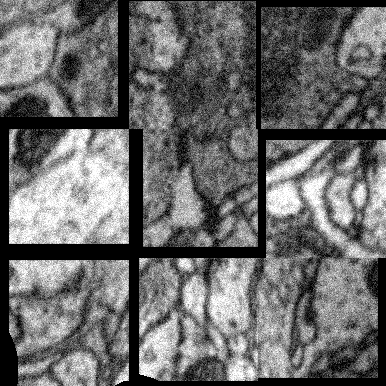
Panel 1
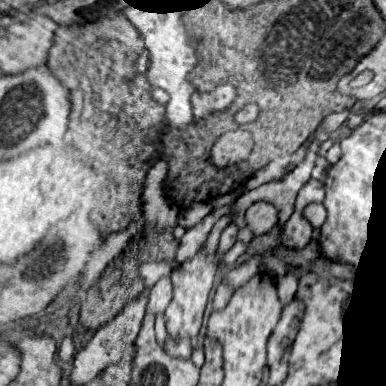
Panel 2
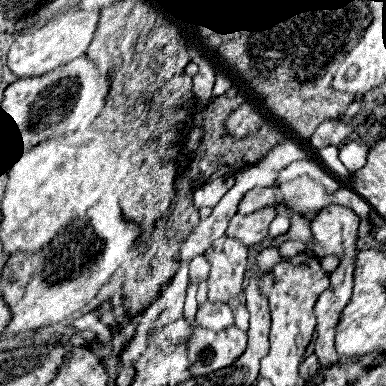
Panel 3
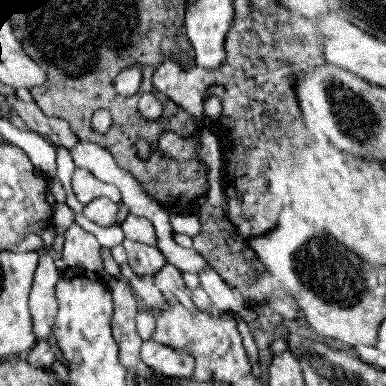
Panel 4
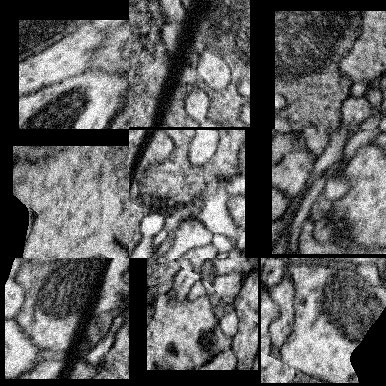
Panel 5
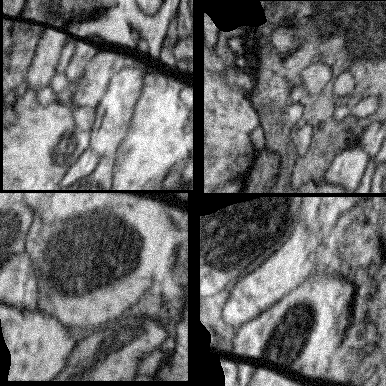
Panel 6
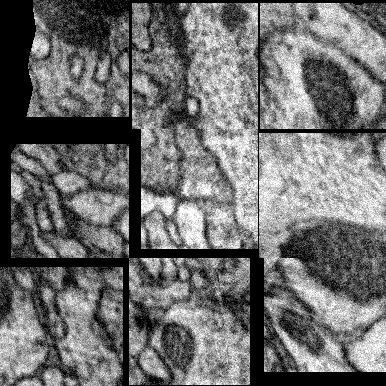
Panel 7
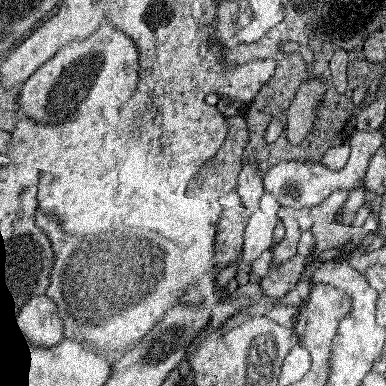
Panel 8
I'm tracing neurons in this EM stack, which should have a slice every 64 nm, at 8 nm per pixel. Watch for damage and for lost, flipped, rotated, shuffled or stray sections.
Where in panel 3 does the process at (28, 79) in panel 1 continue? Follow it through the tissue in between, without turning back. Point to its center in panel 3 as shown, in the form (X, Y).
(34, 54)

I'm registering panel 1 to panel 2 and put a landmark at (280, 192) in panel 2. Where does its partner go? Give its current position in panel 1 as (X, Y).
(311, 182)

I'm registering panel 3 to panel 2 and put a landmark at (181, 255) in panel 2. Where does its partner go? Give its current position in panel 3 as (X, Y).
(208, 232)

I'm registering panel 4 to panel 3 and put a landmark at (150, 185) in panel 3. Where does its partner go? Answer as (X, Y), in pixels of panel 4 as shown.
(253, 204)

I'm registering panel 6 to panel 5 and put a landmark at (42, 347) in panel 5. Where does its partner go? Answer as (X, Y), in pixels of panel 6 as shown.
(68, 327)

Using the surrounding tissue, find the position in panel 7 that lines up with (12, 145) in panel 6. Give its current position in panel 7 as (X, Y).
(222, 322)

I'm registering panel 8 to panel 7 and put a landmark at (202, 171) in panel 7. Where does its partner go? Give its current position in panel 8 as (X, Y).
(214, 172)

